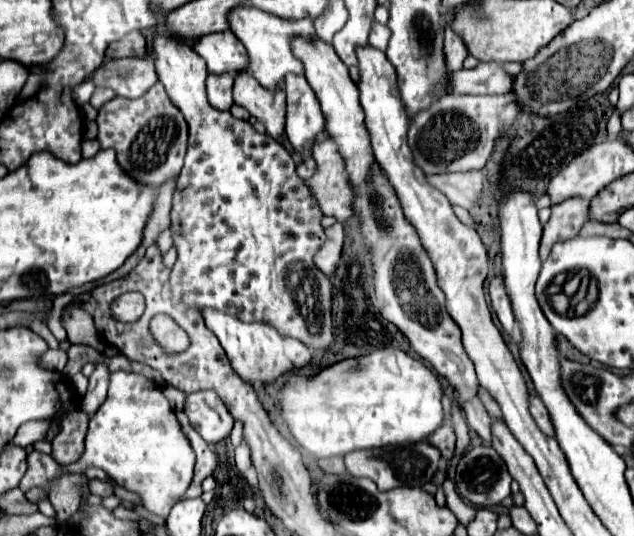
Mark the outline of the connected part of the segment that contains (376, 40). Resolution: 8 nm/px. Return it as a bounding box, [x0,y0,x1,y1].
[370,21,390,51]

